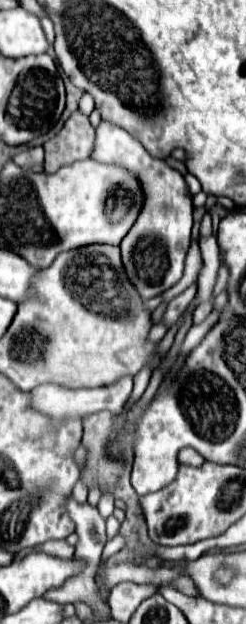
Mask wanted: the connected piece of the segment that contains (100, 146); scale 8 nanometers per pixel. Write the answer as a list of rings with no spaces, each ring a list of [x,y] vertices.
[[[101,120],[101,124],[97,126],[97,140],[91,156],[99,158],[101,162],[119,162],[121,166],[135,170],[135,174],[139,174],[139,180],[143,180],[145,184],[143,192],[147,194],[147,198],[135,226],[121,240],[121,258],[125,272],[139,296],[143,300],[159,296],[161,292],[177,284],[183,276],[193,226],[193,202],[189,198],[187,184],[177,170],[169,168],[163,160],[153,158],[131,134],[107,120]]]

